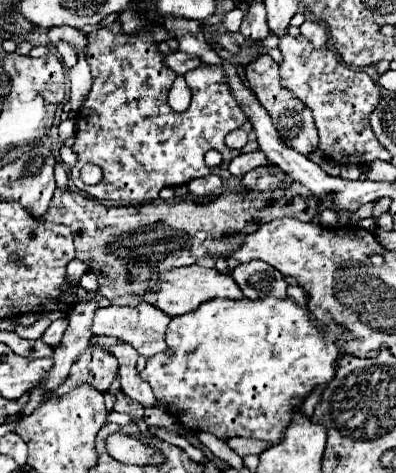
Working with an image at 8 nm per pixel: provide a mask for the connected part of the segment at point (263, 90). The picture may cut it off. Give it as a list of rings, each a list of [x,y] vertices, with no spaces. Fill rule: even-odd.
[[[262,55],[262,57],[258,57],[258,61],[254,61],[254,63],[250,63],[246,67],[246,79],[250,83],[250,89],[256,93],[258,101],[264,105],[264,109],[272,117],[274,129],[278,131],[280,139],[286,145],[300,151],[302,155],[310,155],[318,147],[318,133],[316,133],[316,127],[314,127],[312,113],[294,93],[284,89],[284,85],[280,83],[280,67],[278,67],[278,63],[270,55]]]

